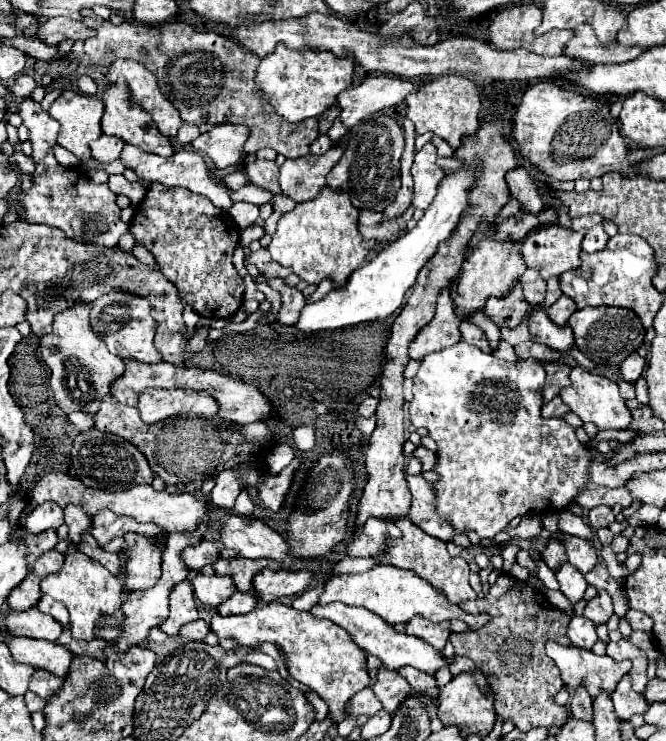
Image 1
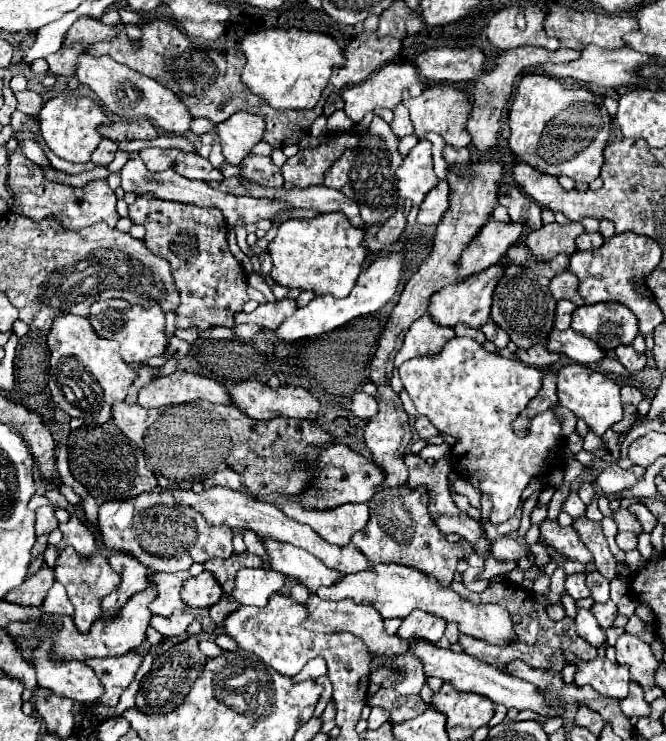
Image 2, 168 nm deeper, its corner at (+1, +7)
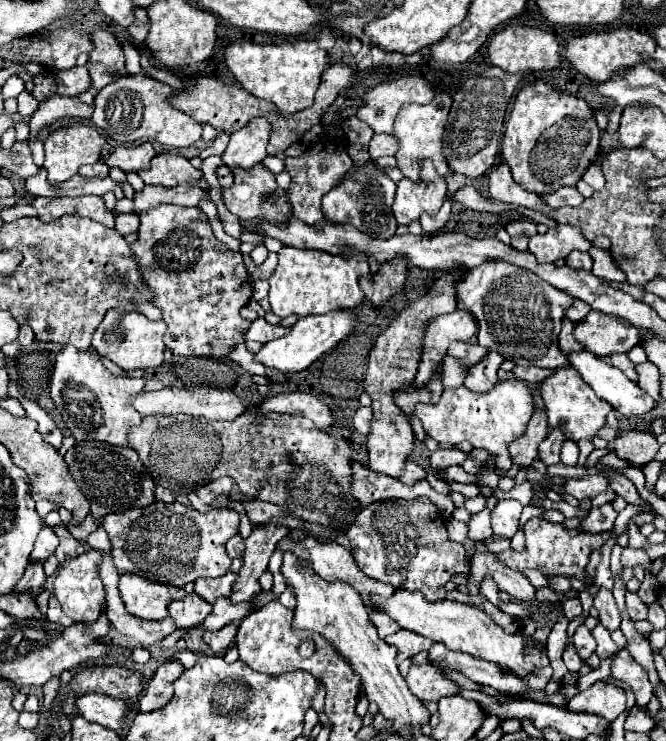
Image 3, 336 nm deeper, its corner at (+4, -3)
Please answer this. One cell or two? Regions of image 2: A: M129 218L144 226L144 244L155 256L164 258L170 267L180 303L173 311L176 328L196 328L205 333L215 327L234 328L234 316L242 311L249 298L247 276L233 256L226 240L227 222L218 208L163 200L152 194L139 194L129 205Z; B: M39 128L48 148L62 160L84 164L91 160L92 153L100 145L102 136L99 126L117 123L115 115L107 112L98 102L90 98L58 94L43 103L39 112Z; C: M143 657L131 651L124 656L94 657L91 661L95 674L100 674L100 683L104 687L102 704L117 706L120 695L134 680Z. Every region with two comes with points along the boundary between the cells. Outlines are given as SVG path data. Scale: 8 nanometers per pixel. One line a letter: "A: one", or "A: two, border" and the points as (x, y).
A: one
B: one
C: one

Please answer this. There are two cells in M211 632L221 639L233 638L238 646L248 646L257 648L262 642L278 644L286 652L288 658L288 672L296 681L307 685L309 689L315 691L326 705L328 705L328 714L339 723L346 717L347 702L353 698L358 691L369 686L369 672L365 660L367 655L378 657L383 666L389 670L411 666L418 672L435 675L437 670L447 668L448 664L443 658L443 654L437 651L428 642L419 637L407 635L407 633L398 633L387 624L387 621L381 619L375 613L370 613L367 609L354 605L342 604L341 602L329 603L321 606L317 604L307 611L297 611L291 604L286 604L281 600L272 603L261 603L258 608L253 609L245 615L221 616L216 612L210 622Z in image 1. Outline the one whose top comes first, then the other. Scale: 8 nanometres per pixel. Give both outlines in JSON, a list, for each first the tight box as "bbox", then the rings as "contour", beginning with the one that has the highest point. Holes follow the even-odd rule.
[{"bbox":[210,600,370,723],"contour":[[[281,600],[266,604],[261,603],[258,608],[245,615],[221,616],[219,612],[216,612],[211,618],[210,628],[219,640],[233,638],[238,646],[257,648],[264,641],[281,646],[288,658],[288,672],[296,681],[307,685],[309,689],[315,691],[325,701],[329,707],[328,714],[336,723],[346,717],[347,702],[358,691],[369,686],[370,675],[365,667],[367,654],[351,640],[347,631],[344,631],[342,627],[329,619],[317,618],[311,612],[297,611],[291,604],[286,604]]]},{"bbox":[310,602,448,676],"contour":[[[334,602],[325,606],[317,604],[310,609],[310,612],[317,618],[329,619],[339,625],[339,627],[342,627],[344,631],[347,631],[351,640],[365,654],[378,657],[386,669],[396,670],[404,668],[404,666],[411,666],[417,669],[418,672],[433,676],[437,670],[448,667],[447,662],[443,658],[444,655],[432,647],[432,645],[429,645],[428,642],[423,641],[419,637],[407,635],[407,633],[398,633],[392,625],[387,624],[387,621],[362,607]]]}]

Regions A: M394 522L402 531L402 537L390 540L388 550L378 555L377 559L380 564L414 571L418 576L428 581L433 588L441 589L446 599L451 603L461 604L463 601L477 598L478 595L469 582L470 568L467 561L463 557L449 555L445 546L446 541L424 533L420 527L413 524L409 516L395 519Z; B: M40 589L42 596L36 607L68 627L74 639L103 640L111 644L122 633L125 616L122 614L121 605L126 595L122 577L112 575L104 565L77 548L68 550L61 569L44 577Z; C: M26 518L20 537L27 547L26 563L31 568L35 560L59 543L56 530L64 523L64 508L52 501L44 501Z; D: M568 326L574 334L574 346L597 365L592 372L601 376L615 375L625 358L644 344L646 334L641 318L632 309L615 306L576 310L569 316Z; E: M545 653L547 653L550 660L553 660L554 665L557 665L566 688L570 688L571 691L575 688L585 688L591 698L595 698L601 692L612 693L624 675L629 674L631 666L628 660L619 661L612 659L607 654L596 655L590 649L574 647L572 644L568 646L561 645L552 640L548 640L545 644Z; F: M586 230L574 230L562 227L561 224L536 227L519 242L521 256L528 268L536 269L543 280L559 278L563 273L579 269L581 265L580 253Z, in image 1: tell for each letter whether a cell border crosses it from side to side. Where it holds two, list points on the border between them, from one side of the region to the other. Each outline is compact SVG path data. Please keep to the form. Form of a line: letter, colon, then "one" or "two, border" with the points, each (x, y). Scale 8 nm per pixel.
A: one
B: two, border (42, 594), (45, 593), (52, 596), (67, 610), (69, 616), (67, 626)
C: two, border (56, 529), (47, 528), (44, 531), (35, 533), (23, 531)
D: one
E: one
F: one

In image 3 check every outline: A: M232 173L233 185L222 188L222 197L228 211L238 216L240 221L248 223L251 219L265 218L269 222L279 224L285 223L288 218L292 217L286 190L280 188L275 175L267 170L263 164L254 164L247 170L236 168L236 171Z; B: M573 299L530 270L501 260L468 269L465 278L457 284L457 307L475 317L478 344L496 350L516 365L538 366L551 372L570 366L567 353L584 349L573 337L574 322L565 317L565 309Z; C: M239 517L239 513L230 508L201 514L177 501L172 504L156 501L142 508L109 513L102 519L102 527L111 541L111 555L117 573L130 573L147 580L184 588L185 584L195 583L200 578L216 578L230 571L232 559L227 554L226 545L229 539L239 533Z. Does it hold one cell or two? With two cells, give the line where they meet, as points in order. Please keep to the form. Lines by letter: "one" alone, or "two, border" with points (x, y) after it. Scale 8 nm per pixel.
A: one
B: two, border (564, 316), (557, 336), (557, 345), (565, 355)
C: one

